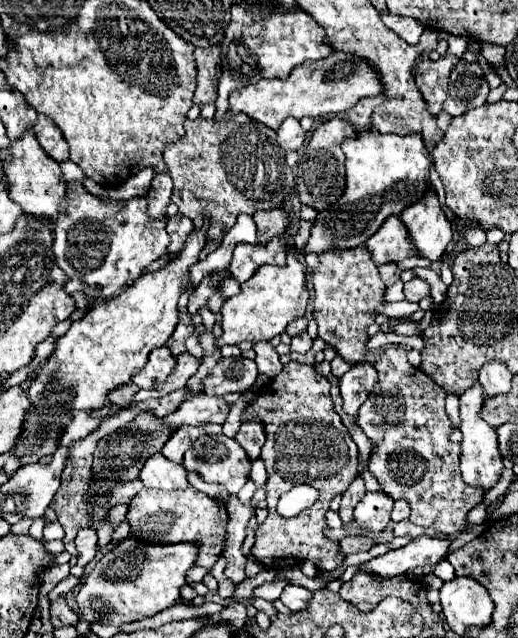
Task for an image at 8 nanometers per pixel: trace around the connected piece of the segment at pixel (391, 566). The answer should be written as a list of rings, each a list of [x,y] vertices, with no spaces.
[[[418,537],[412,543],[408,543],[406,547],[388,551],[386,555],[380,555],[376,559],[370,559],[368,563],[362,563],[358,569],[368,575],[380,577],[380,579],[392,579],[414,567],[436,565],[438,561],[444,559],[448,547],[450,547],[448,539]]]

